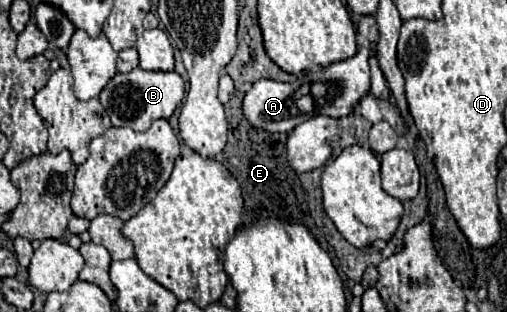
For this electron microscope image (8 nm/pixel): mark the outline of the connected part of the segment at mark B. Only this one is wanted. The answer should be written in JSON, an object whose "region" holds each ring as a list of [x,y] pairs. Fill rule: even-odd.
{"region":[[[137,67],[125,75],[117,73],[103,89],[99,99],[115,127],[131,127],[133,131],[147,131],[155,119],[169,119],[173,115],[177,105],[183,101],[183,91],[185,83],[179,77],[179,73],[143,71]]]}

